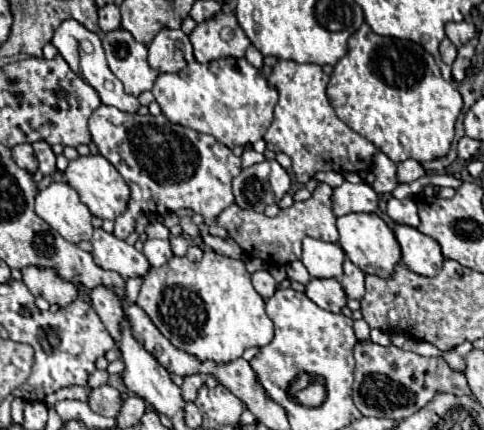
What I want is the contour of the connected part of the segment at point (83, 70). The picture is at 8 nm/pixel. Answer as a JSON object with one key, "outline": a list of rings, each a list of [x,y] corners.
{"outline":[[[66,19],[58,27],[58,31],[54,31],[52,45],[58,49],[58,53],[64,57],[64,61],[70,65],[70,69],[100,93],[100,99],[102,99],[104,105],[112,105],[112,107],[116,107],[120,111],[126,111],[126,113],[136,113],[138,111],[138,107],[140,107],[138,99],[128,95],[124,91],[120,79],[116,79],[116,75],[110,71],[110,67],[106,63],[106,57],[104,57],[104,51],[102,51],[100,37],[96,33],[88,31],[86,27],[82,27],[74,19]]]}

